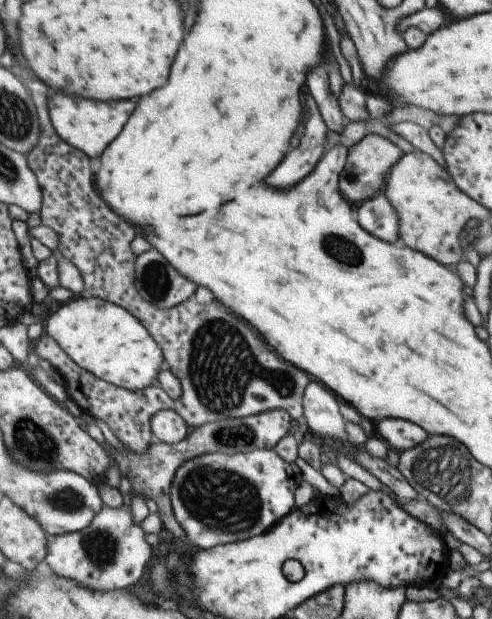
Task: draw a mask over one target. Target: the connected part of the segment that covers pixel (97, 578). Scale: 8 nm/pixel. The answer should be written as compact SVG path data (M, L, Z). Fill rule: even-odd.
M102 504L101 509L82 530L54 535L46 543L44 561L53 574L77 581L87 589L111 591L123 589L141 579L154 559L155 550L145 541L145 532L131 520L125 504L112 508Z

